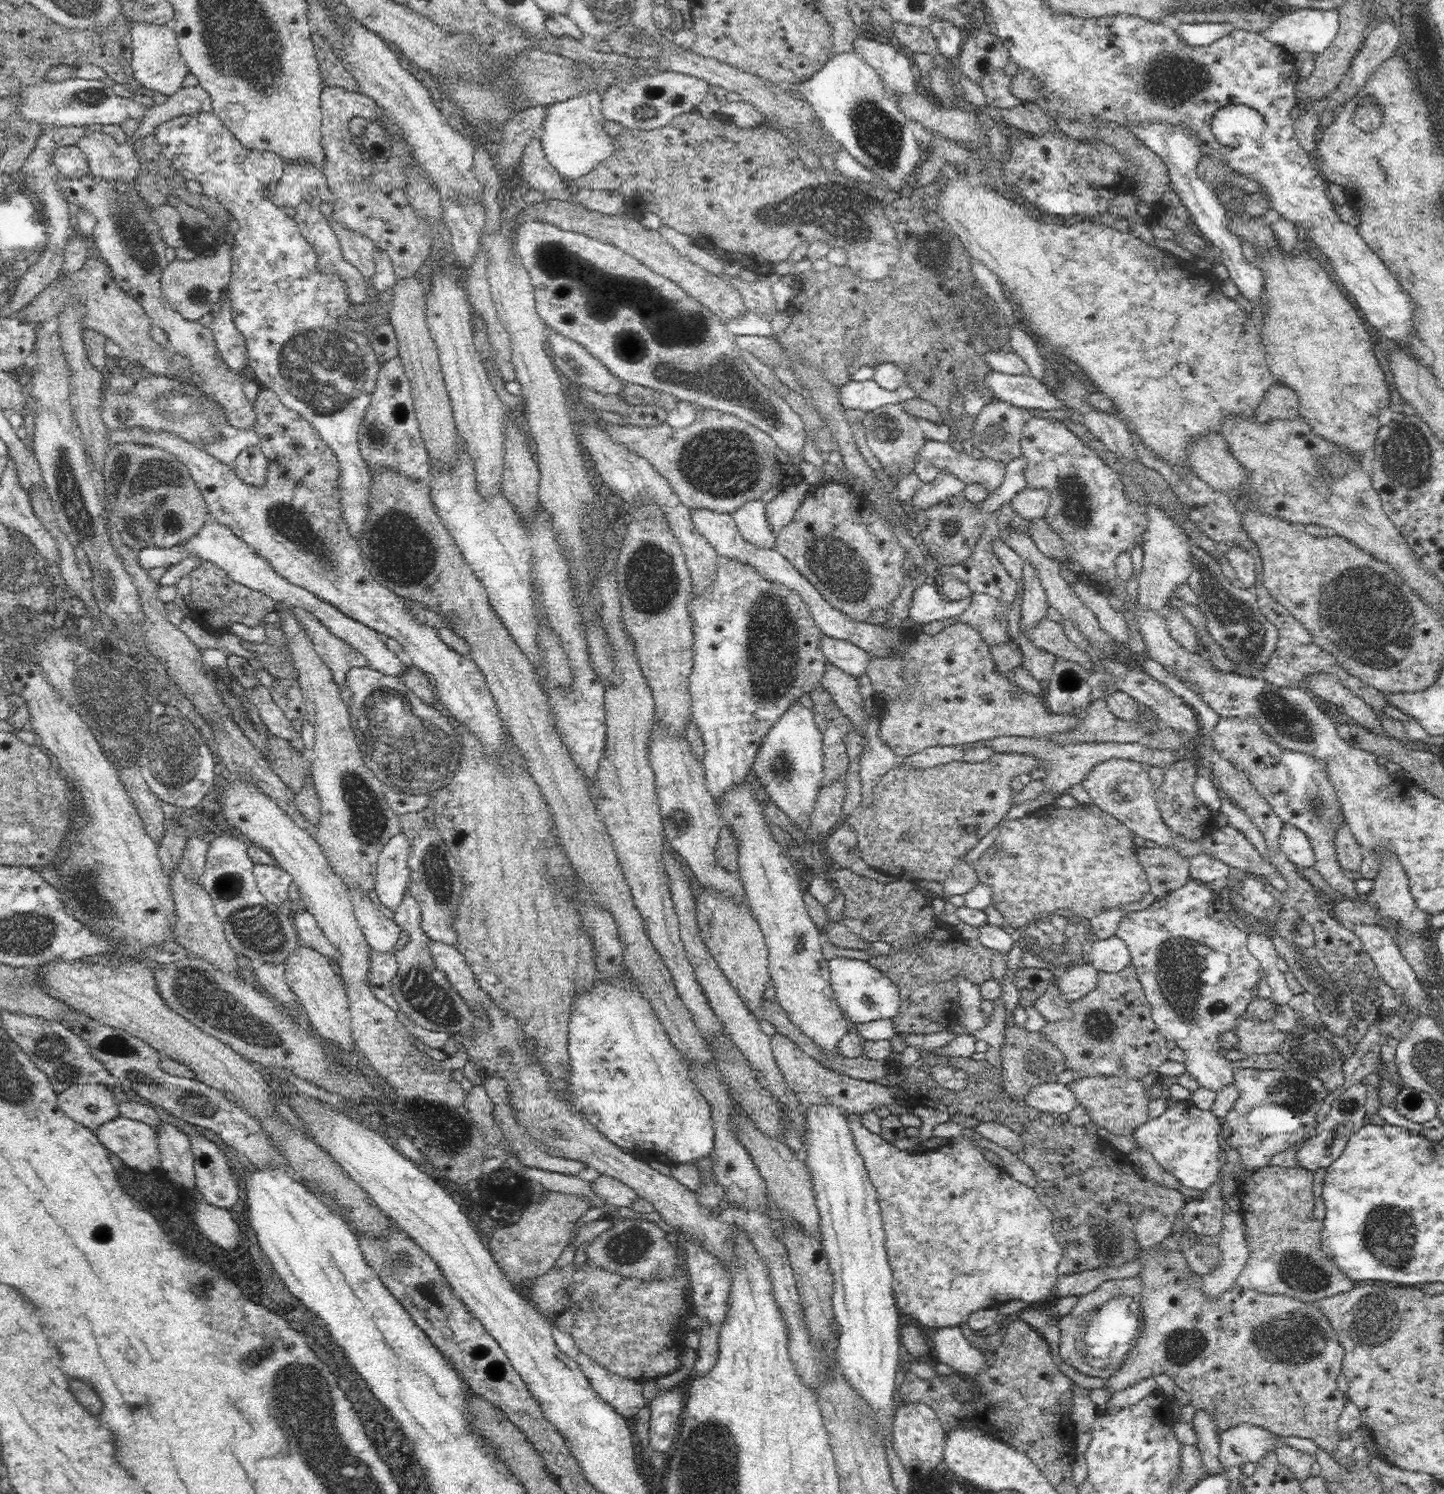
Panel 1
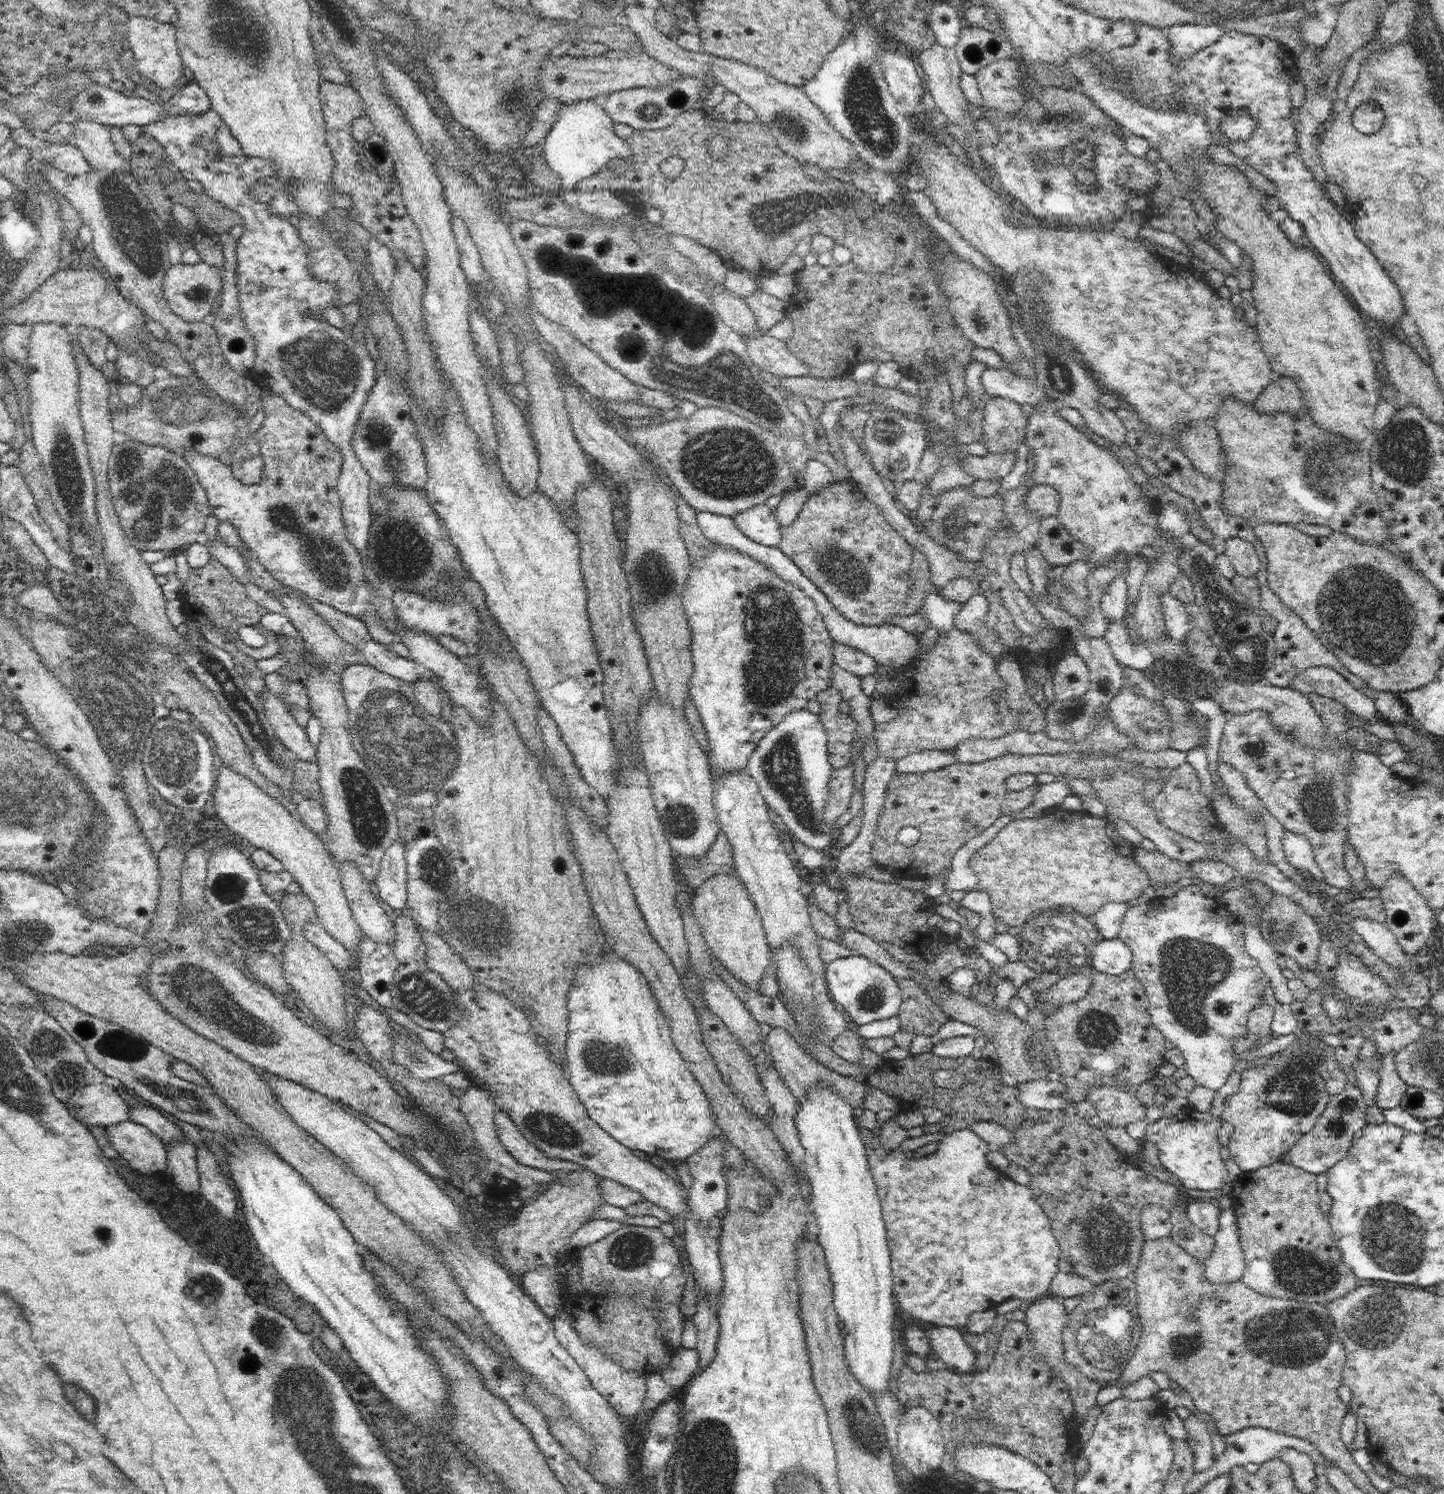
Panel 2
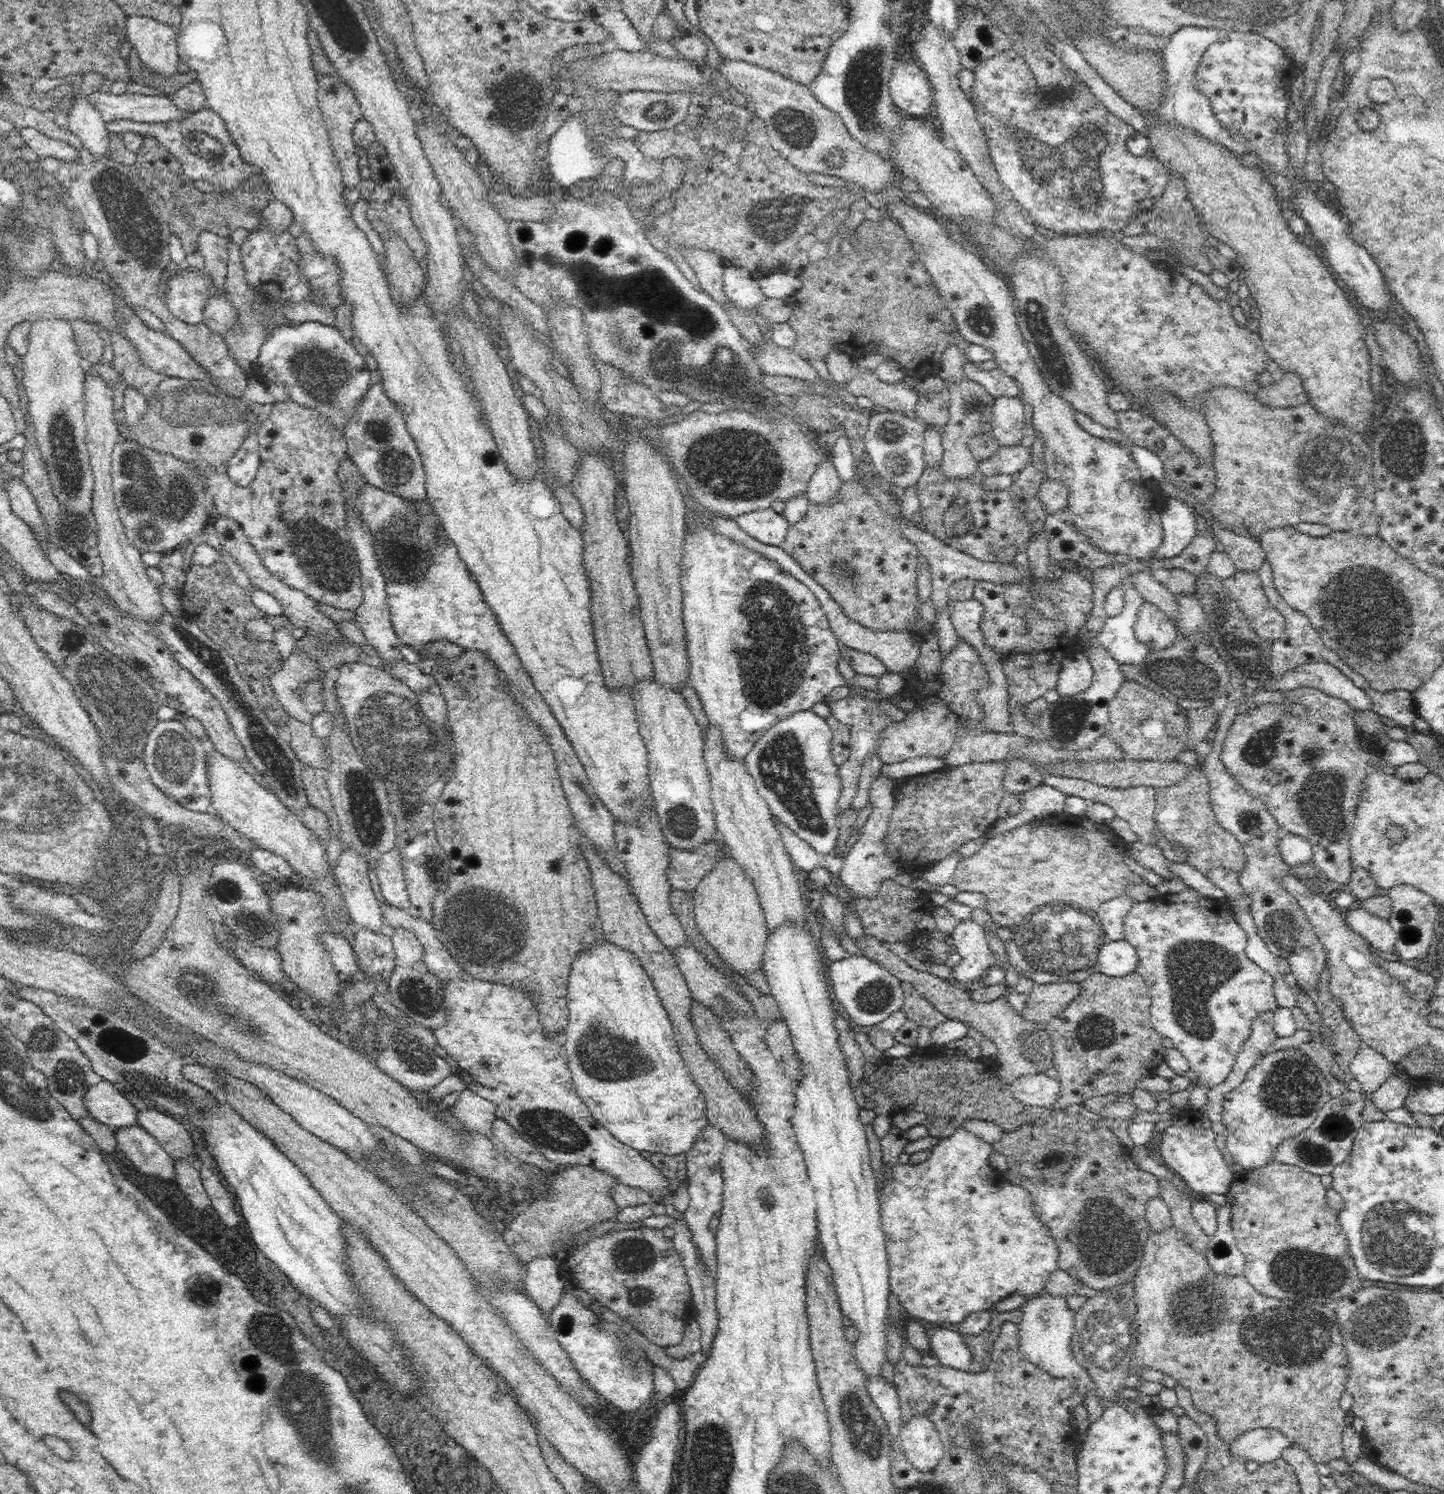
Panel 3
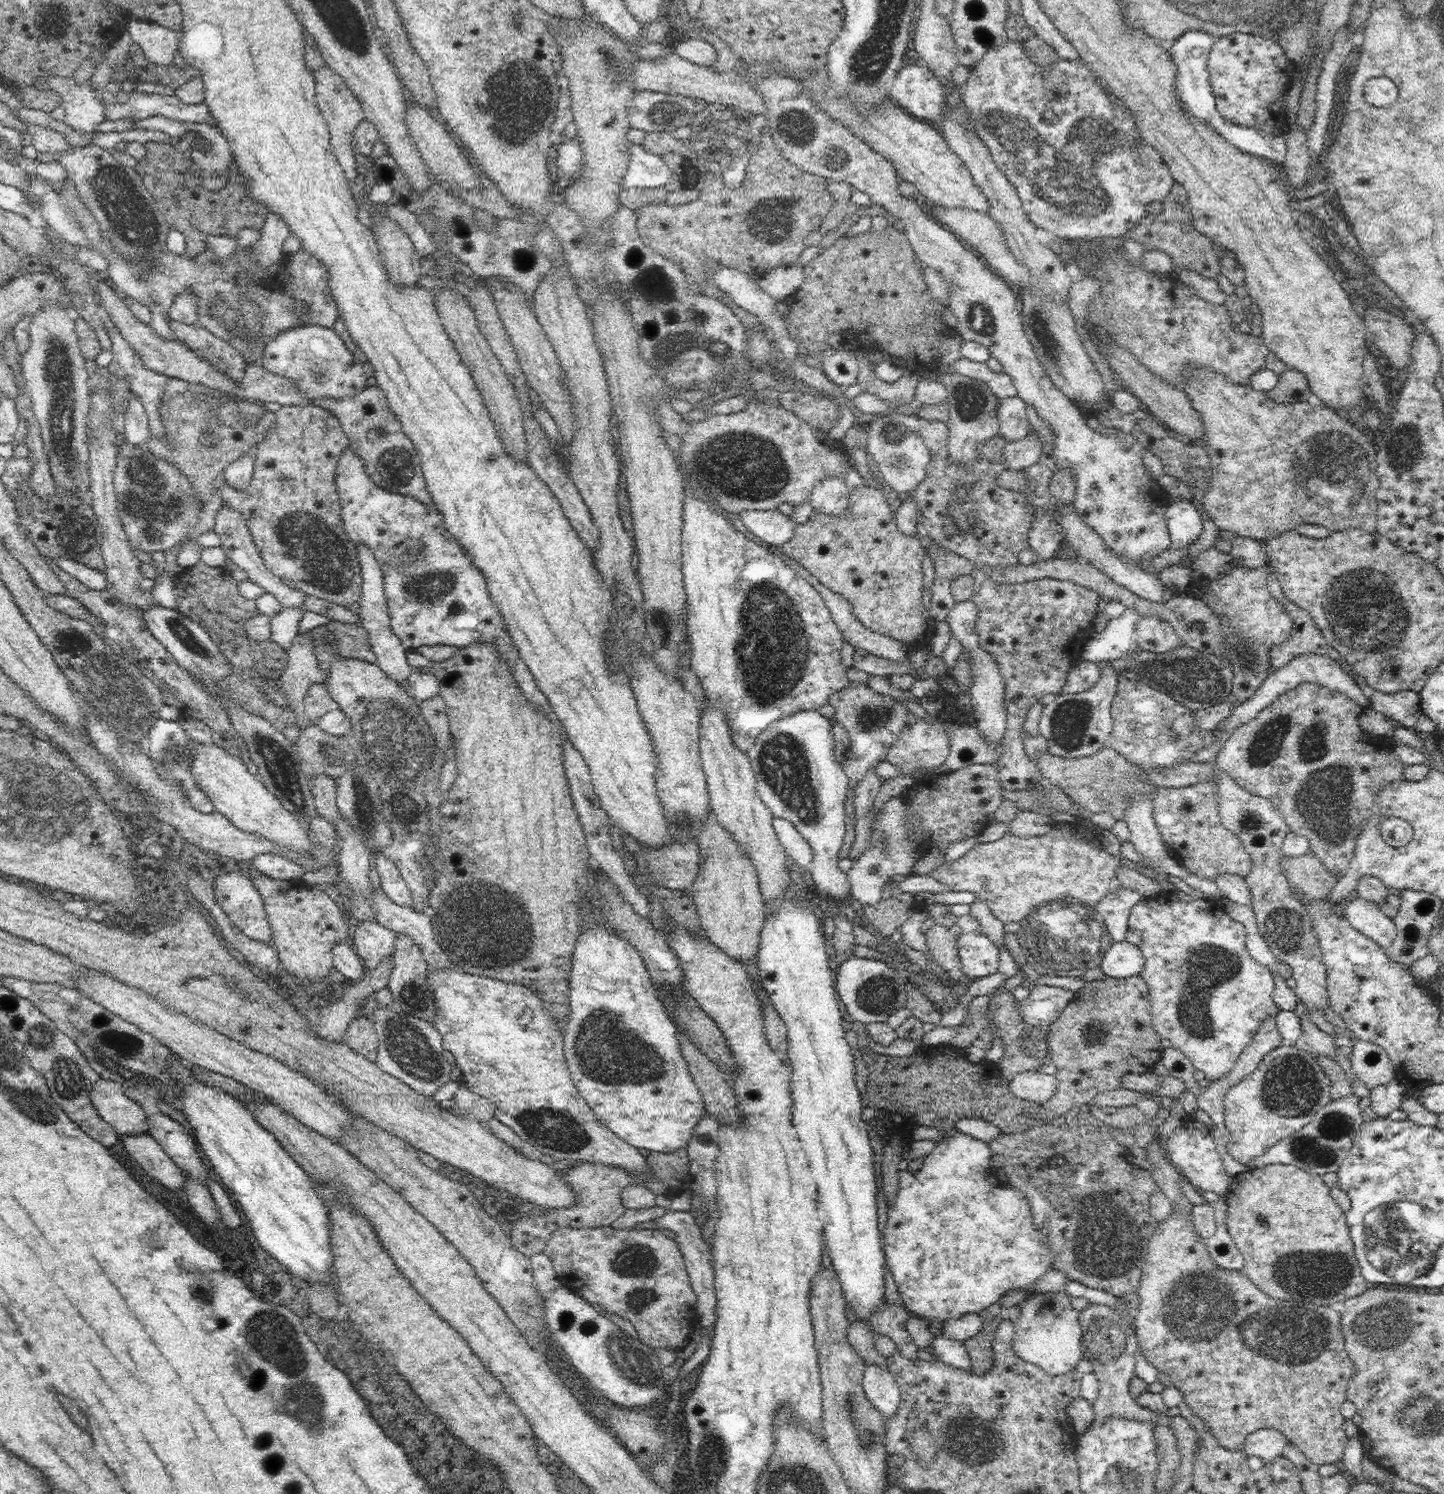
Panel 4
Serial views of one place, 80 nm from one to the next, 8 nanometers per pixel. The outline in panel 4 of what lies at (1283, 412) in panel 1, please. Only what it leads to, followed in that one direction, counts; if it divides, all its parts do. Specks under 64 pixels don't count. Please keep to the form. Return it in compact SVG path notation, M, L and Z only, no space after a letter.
M1287 368L1286 372L1279 375L1274 388L1266 393L1275 403L1306 402L1313 394L1306 375L1293 368Z

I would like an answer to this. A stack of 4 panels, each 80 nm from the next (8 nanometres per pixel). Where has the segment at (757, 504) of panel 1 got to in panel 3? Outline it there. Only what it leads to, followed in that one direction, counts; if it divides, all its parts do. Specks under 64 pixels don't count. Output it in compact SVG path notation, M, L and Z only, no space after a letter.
M768 508L754 510L735 518L740 526L750 537L766 545L781 547L786 540L790 524L780 513Z

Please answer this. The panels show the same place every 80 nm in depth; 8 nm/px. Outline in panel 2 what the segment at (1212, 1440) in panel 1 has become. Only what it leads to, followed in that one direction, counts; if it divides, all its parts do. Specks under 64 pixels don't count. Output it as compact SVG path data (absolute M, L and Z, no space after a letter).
M1191 1414L1187 1420L1184 1420L1184 1427L1188 1432L1186 1442L1191 1452L1194 1452L1195 1474L1206 1471L1215 1462L1211 1435L1207 1430L1206 1423Z

